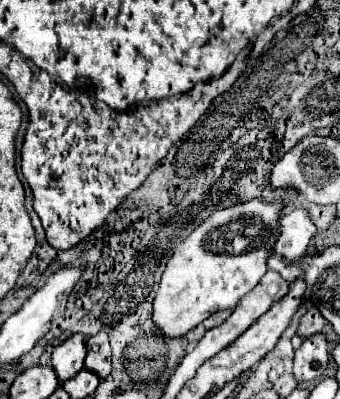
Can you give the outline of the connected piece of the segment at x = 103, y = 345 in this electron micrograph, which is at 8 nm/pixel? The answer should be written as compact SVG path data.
M105 331L87 339L85 367L95 371L101 379L105 379L111 373L111 347L109 347L109 337Z

